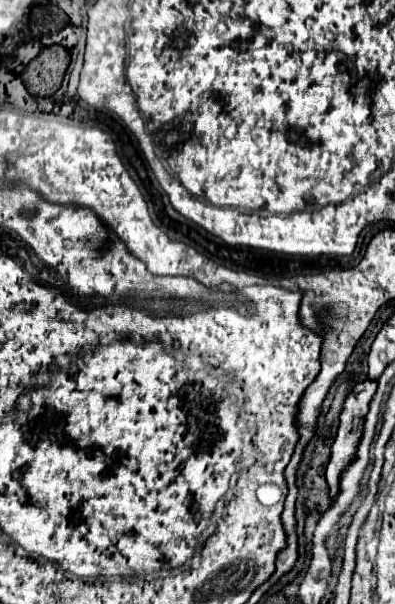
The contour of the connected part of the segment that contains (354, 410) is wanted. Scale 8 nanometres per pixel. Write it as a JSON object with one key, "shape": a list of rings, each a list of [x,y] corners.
{"shape":[[[365,380],[363,384],[357,384],[355,390],[345,400],[345,406],[343,406],[343,412],[341,412],[341,424],[339,424],[337,438],[335,438],[333,448],[331,448],[331,460],[329,460],[329,466],[327,466],[327,484],[329,484],[329,498],[331,498],[331,502],[333,502],[333,494],[337,494],[337,490],[339,490],[337,482],[341,480],[341,474],[345,472],[345,466],[349,466],[349,462],[353,462],[353,450],[357,450],[357,442],[361,440],[365,414],[369,412],[369,402],[371,402],[375,390],[377,390],[377,382]]]}

